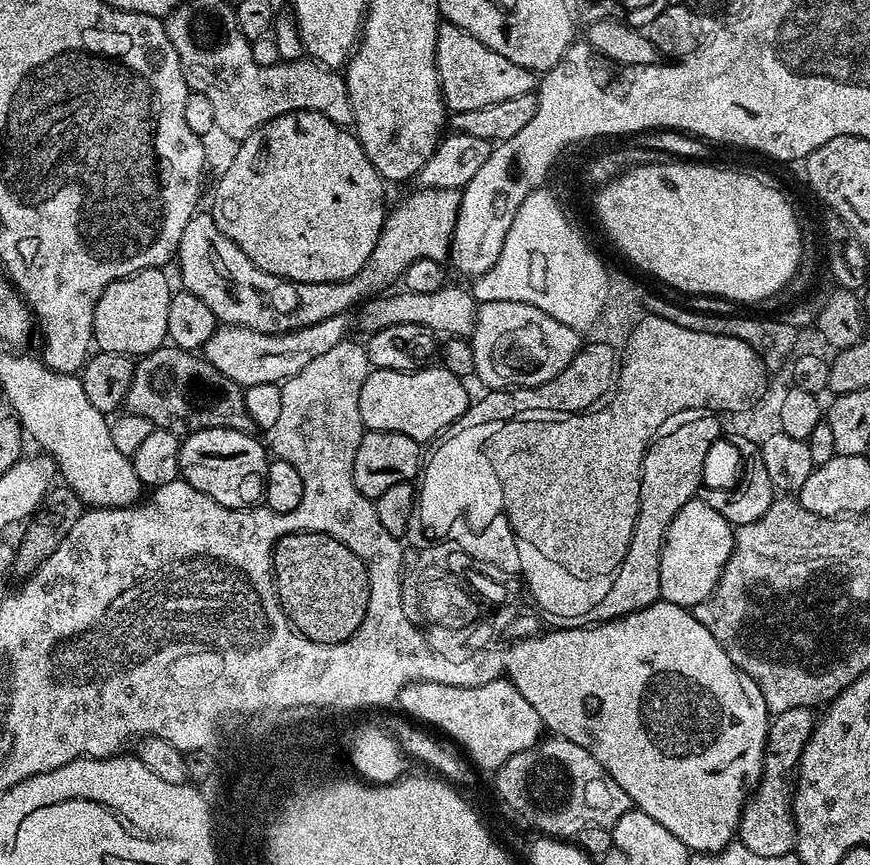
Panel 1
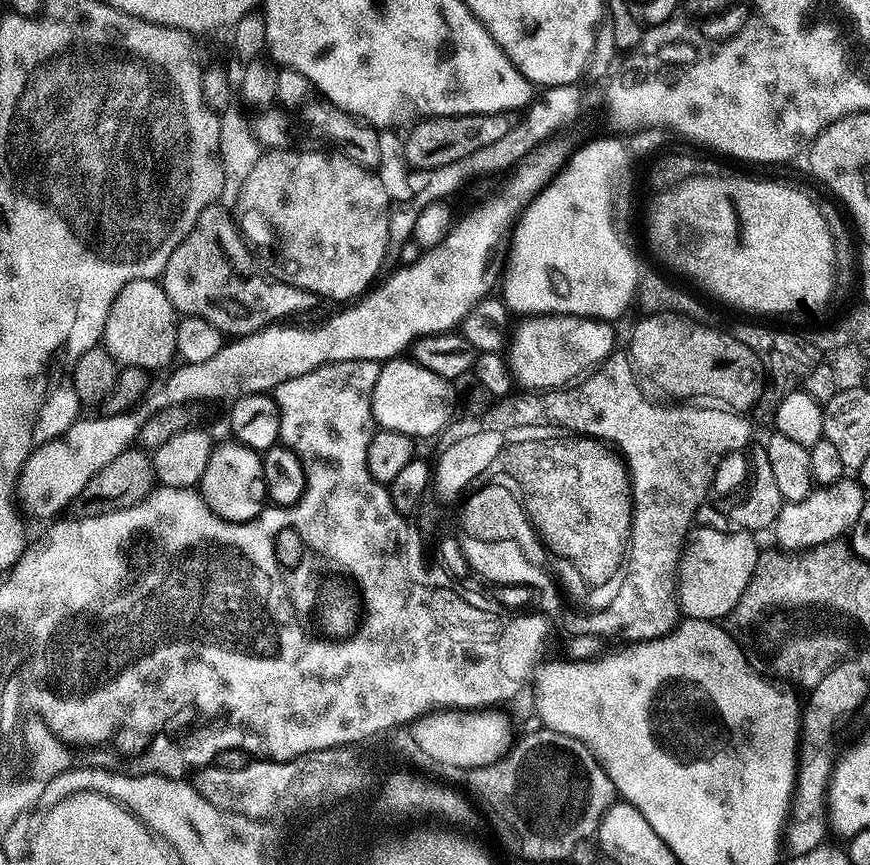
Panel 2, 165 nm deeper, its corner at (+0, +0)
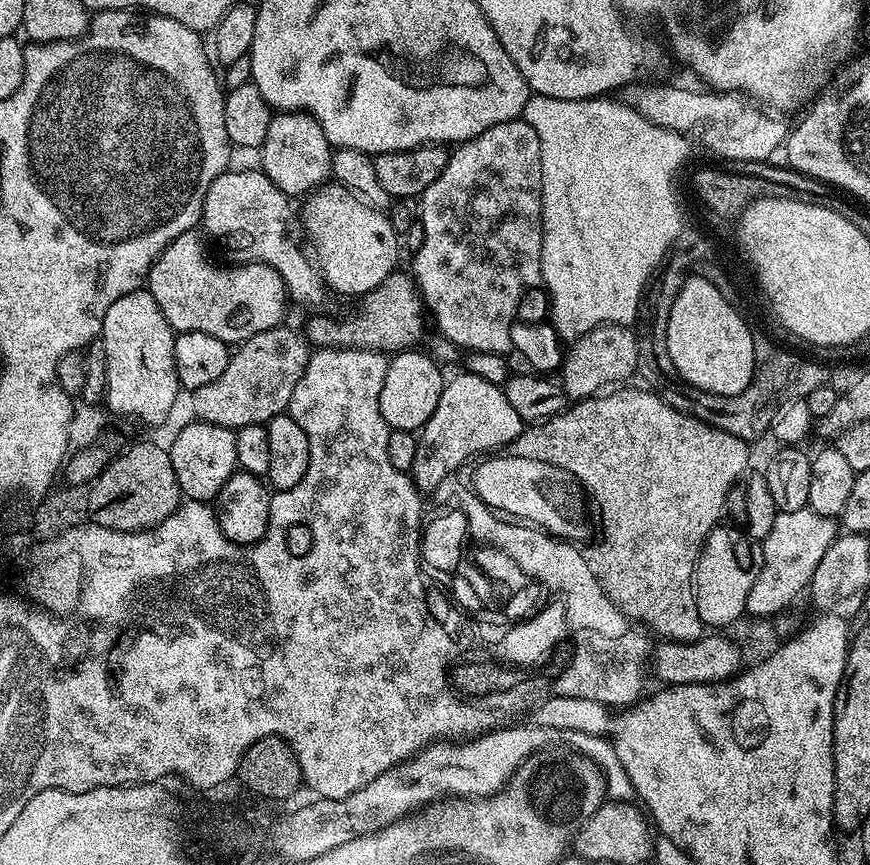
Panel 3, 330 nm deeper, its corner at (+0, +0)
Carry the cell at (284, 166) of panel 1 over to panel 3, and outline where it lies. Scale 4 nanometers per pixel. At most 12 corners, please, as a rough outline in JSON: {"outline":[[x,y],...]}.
{"outline":[[335,182],[298,216],[327,287],[362,298],[397,271],[381,209]]}

